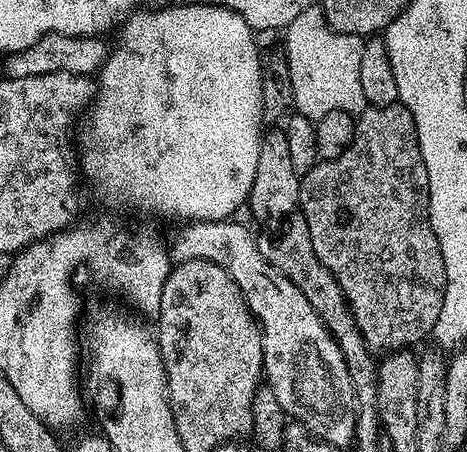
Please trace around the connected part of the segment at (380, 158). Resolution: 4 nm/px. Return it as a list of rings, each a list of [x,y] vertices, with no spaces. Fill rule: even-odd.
[[[389,103],[386,107],[367,106],[357,116],[354,124],[354,140],[340,157],[323,159],[314,164],[313,169],[301,176],[302,184],[298,194],[298,205],[304,221],[308,225],[308,233],[312,237],[312,249],[316,249],[316,257],[324,261],[328,273],[336,277],[340,289],[350,306],[352,317],[364,337],[371,352],[389,353],[391,351],[405,351],[413,348],[422,338],[433,336],[434,326],[440,317],[440,305],[444,305],[444,289],[446,288],[446,266],[440,245],[436,241],[436,233],[432,229],[430,220],[430,186],[428,185],[428,169],[424,165],[424,157],[420,153],[418,134],[412,113],[401,103]]]

